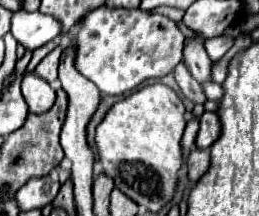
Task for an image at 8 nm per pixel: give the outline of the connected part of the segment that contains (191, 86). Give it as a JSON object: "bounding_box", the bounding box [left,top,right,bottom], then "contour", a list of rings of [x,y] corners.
{"bounding_box":[173,60,207,104],"contour":[[[183,60],[177,64],[173,76],[175,76],[181,92],[183,92],[193,104],[205,104],[205,100],[207,100],[207,98],[205,98],[205,92],[203,92],[203,88],[201,88],[201,84],[195,82],[195,78],[191,76],[191,72],[189,72],[187,66],[183,64]]]}

